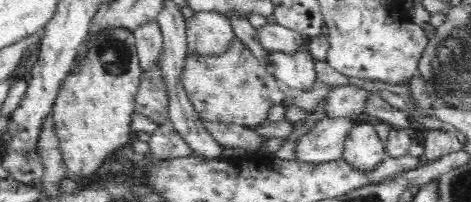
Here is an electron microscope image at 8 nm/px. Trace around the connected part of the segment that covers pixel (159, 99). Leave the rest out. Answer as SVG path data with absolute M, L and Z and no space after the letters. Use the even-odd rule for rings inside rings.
M160 60L143 71L135 99L135 112L144 115L158 125L170 120L170 98L168 84Z

